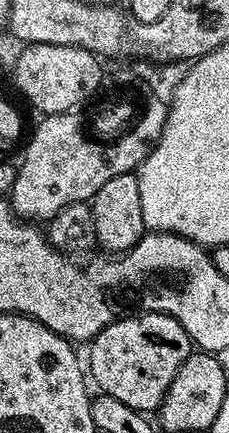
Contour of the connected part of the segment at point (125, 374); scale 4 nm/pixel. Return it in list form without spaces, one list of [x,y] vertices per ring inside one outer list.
[[[137,313],[135,316],[121,316],[102,328],[87,350],[86,366],[91,381],[96,381],[103,393],[114,396],[114,400],[122,400],[126,408],[156,412],[178,368],[182,368],[194,347],[178,320],[165,314]]]

